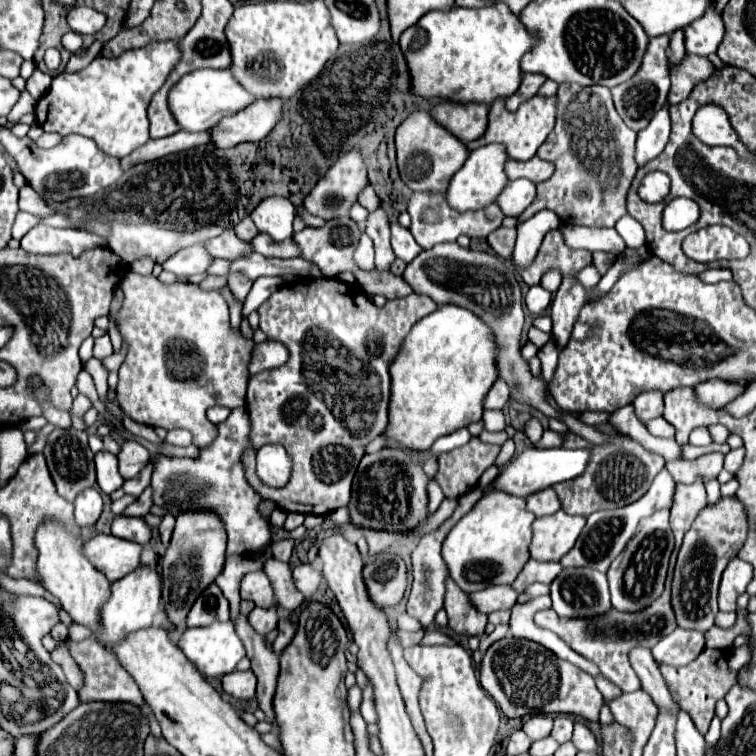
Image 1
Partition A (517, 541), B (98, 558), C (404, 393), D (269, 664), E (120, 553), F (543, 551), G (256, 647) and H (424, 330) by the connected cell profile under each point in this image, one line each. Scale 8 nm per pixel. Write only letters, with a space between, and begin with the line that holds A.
A
B E
C H
D G
F

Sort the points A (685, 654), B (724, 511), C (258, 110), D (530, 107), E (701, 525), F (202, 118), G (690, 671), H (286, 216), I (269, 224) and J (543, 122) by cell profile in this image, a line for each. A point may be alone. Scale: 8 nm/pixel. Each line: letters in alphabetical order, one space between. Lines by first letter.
A
B E
C
D J
F
G
H I

